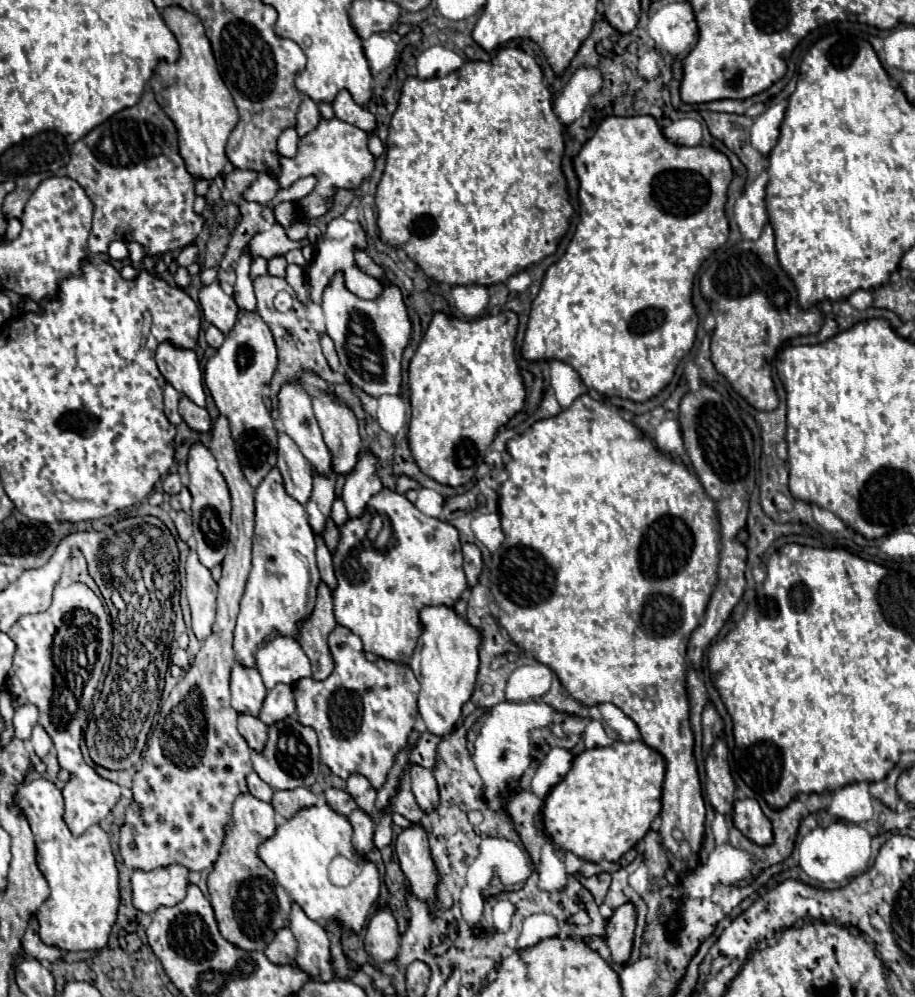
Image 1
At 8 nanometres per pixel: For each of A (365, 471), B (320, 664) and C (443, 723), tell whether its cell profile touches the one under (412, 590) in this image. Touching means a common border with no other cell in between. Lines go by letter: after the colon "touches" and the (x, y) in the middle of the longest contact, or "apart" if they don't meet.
A: touches (366, 505)
B: touches (333, 609)
C: touches (423, 625)

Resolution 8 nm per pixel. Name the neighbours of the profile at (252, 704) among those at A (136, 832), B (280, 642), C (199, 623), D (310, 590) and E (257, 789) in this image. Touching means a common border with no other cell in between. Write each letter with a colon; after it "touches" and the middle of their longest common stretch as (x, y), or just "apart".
A: touches (229, 689)
B: touches (261, 677)
C: apart
D: touches (244, 664)
E: apart

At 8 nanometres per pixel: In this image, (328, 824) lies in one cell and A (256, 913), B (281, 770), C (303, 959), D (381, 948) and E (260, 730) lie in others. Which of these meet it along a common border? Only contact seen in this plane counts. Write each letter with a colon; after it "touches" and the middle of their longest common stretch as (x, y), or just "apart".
A: touches (269, 867)
B: apart
C: touches (306, 913)
D: touches (369, 916)
E: apart

